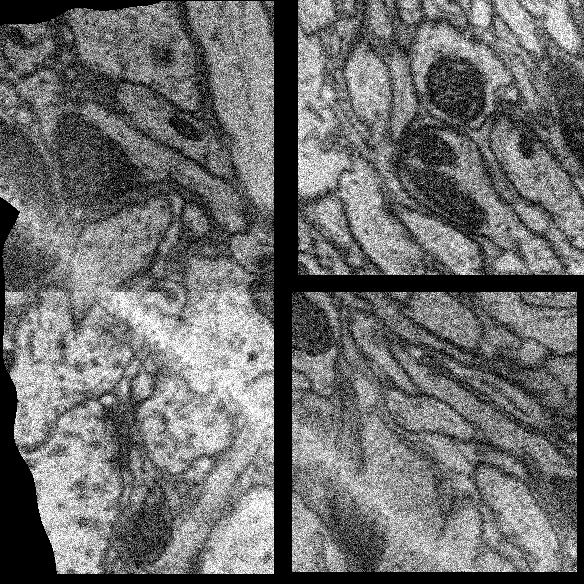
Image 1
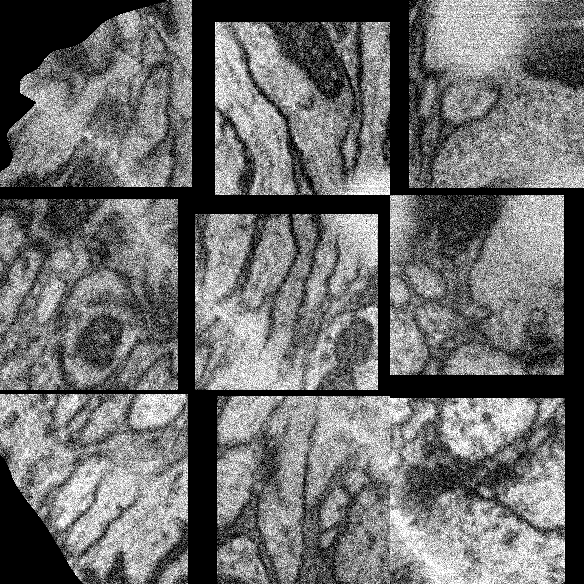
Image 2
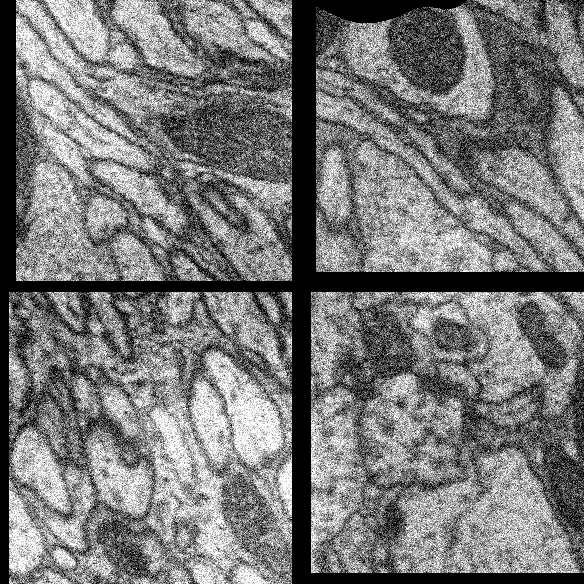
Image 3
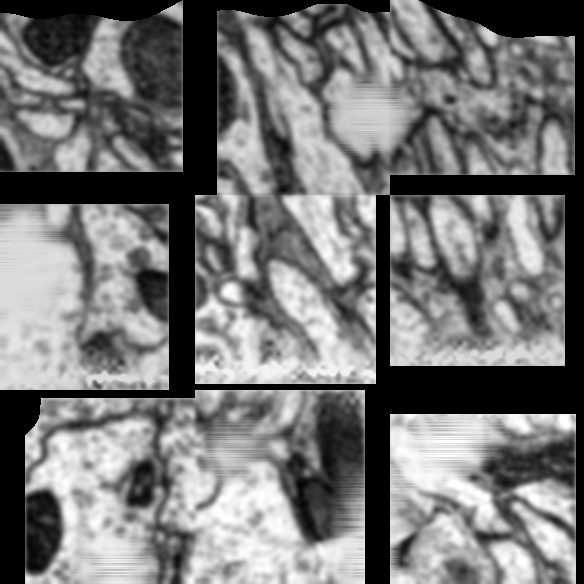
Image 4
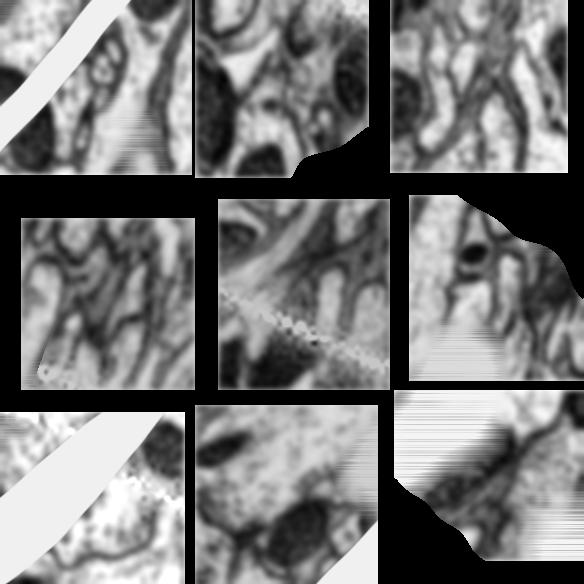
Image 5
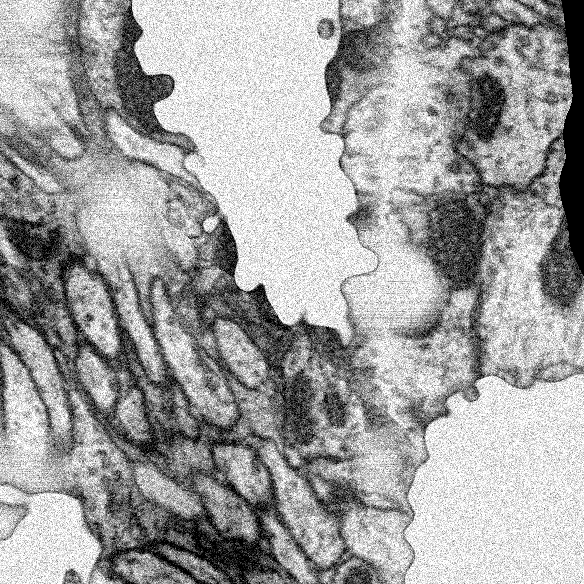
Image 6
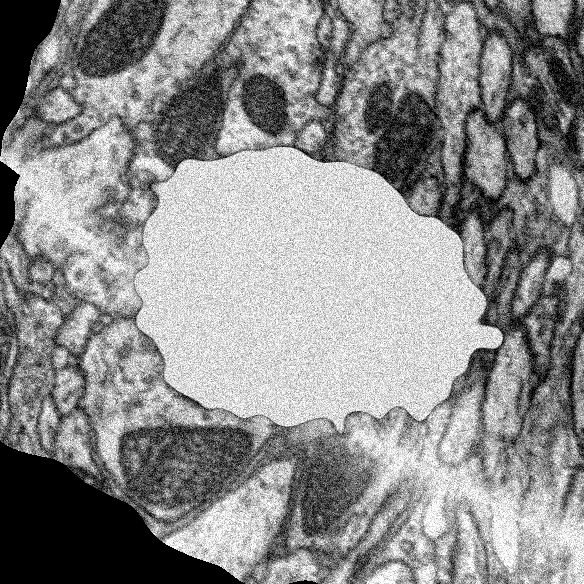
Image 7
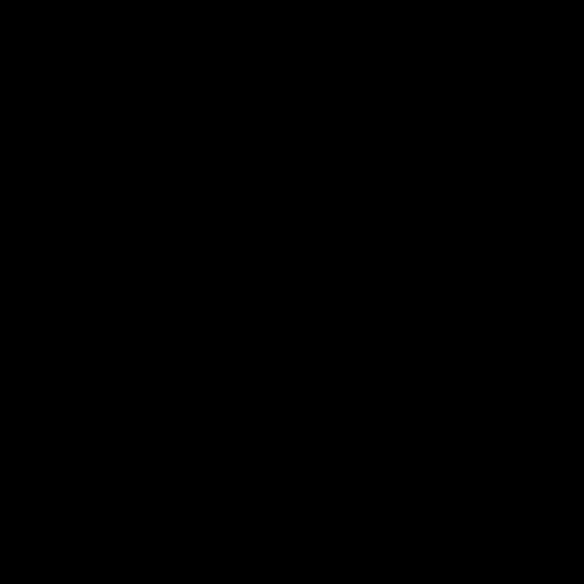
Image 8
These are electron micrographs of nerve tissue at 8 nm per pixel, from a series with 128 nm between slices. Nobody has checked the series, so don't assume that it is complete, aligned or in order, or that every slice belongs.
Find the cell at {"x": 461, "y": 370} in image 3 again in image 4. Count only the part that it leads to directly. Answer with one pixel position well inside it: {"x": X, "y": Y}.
{"x": 233, "y": 416}

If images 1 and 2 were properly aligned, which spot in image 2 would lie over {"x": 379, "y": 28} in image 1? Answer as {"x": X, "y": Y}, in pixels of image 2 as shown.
{"x": 90, "y": 442}

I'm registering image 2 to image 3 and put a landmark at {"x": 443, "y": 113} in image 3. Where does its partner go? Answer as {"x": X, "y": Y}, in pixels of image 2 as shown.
{"x": 268, "y": 564}

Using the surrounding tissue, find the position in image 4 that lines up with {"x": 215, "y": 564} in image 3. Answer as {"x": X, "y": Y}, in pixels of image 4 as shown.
{"x": 538, "y": 273}

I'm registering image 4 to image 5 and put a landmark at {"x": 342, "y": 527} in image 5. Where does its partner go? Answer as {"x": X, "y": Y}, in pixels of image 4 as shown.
{"x": 134, "y": 326}

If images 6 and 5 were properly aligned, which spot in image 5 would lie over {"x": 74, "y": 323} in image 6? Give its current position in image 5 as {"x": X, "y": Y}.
{"x": 245, "y": 27}

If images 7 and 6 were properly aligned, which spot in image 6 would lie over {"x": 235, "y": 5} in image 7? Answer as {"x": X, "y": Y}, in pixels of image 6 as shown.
{"x": 486, "y": 370}

